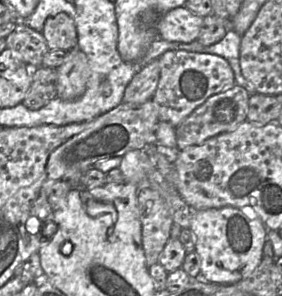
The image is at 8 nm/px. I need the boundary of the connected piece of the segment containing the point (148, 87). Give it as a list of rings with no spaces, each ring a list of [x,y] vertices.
[[[153,59],[134,75],[125,89],[122,102],[142,104],[147,100],[152,99],[159,78],[160,64],[158,59]]]

